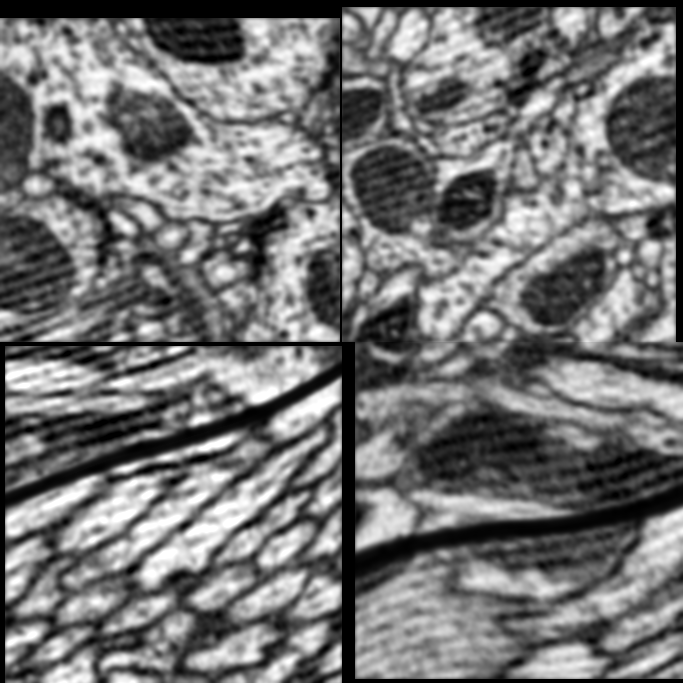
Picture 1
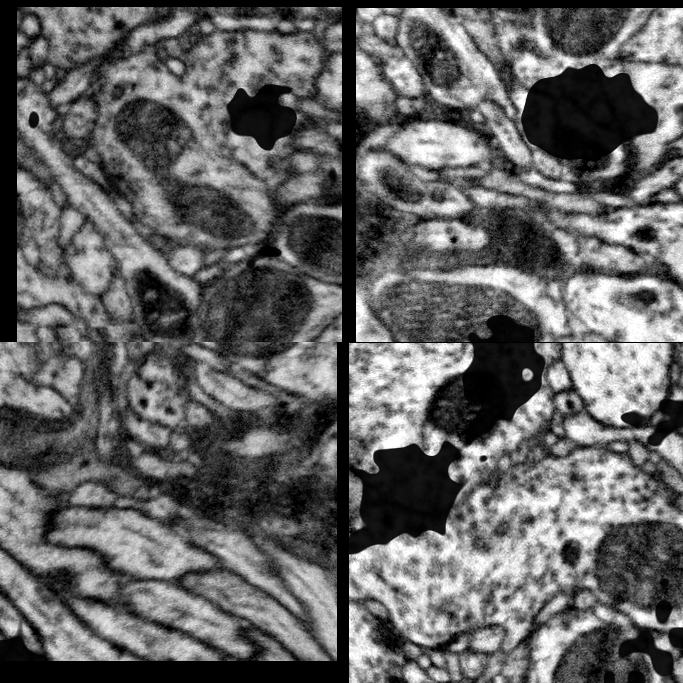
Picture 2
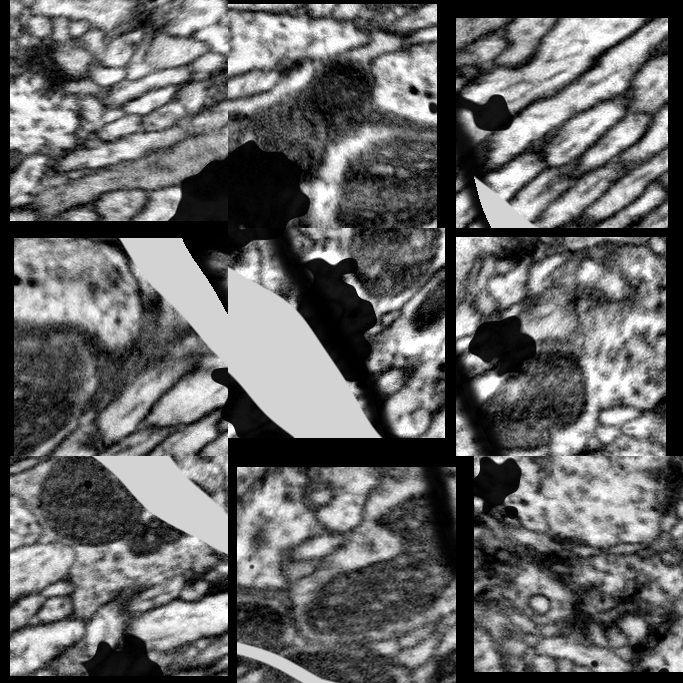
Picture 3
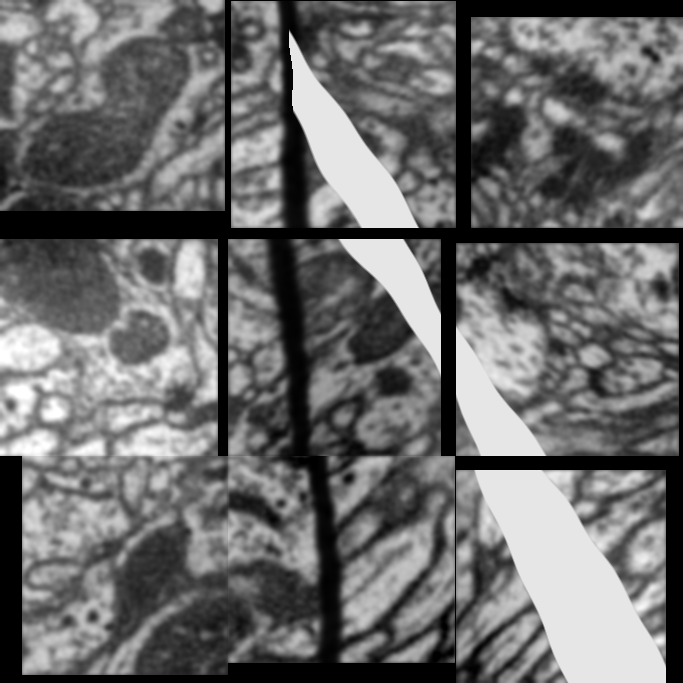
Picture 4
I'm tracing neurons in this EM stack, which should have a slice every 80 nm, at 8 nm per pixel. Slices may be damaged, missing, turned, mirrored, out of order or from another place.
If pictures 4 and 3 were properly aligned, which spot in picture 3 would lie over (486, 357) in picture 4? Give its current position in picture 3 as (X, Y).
(26, 136)

